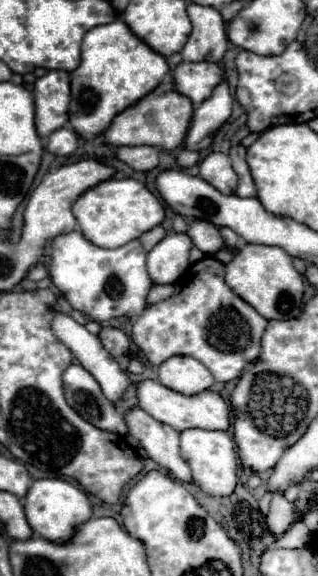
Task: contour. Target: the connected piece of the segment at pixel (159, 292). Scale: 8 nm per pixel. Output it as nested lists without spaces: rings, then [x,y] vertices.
[[[169,284],[169,286],[153,286],[153,290],[151,290],[149,296],[147,296],[147,302],[149,302],[149,304],[161,302],[161,300],[173,296],[173,292],[175,292],[175,286],[173,286],[173,284]]]

